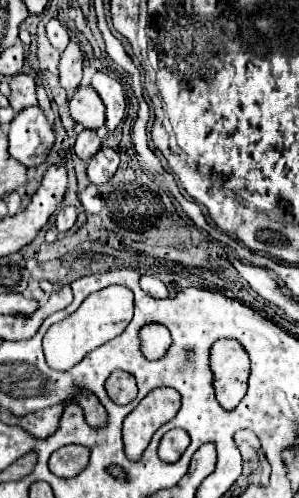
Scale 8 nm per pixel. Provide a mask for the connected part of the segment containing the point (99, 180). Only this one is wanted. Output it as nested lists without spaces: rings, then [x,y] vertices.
[[[101,149],[91,161],[89,161],[89,167],[87,167],[87,175],[91,179],[91,183],[95,185],[103,185],[107,183],[115,171],[119,167],[119,155],[115,149]]]

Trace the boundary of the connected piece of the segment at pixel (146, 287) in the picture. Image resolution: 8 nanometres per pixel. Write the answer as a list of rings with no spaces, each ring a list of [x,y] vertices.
[[[143,275],[141,277],[141,289],[145,293],[149,293],[151,297],[159,297],[159,299],[167,297],[167,287],[157,277],[151,275]]]

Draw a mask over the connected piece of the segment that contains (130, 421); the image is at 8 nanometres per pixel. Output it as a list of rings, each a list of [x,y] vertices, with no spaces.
[[[173,388],[153,389],[123,423],[123,443],[129,461],[139,461],[153,433],[172,419],[181,405],[180,394]]]

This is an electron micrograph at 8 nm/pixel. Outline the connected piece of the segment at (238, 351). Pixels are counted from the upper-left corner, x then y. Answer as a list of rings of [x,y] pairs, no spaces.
[[[235,339],[215,341],[209,351],[209,369],[214,376],[213,387],[217,401],[226,410],[233,410],[247,391],[247,353],[243,347],[239,347],[239,343],[235,343]]]

